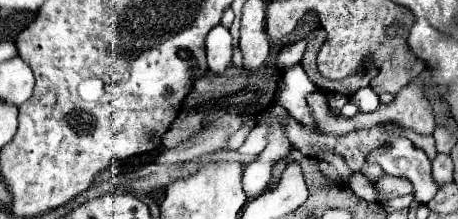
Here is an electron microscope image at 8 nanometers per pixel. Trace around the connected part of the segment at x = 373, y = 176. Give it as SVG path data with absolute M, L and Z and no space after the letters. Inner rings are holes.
M365 163L365 165L361 167L361 173L367 177L369 183L377 183L377 181L385 175L381 167L377 167L377 165L369 165L369 163Z

